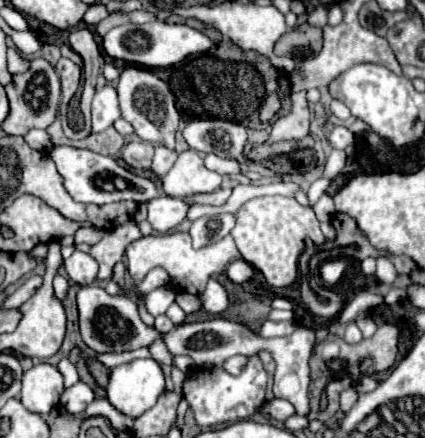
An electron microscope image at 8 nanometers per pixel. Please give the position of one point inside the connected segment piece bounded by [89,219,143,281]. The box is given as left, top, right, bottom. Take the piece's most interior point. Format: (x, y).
(110, 249)

